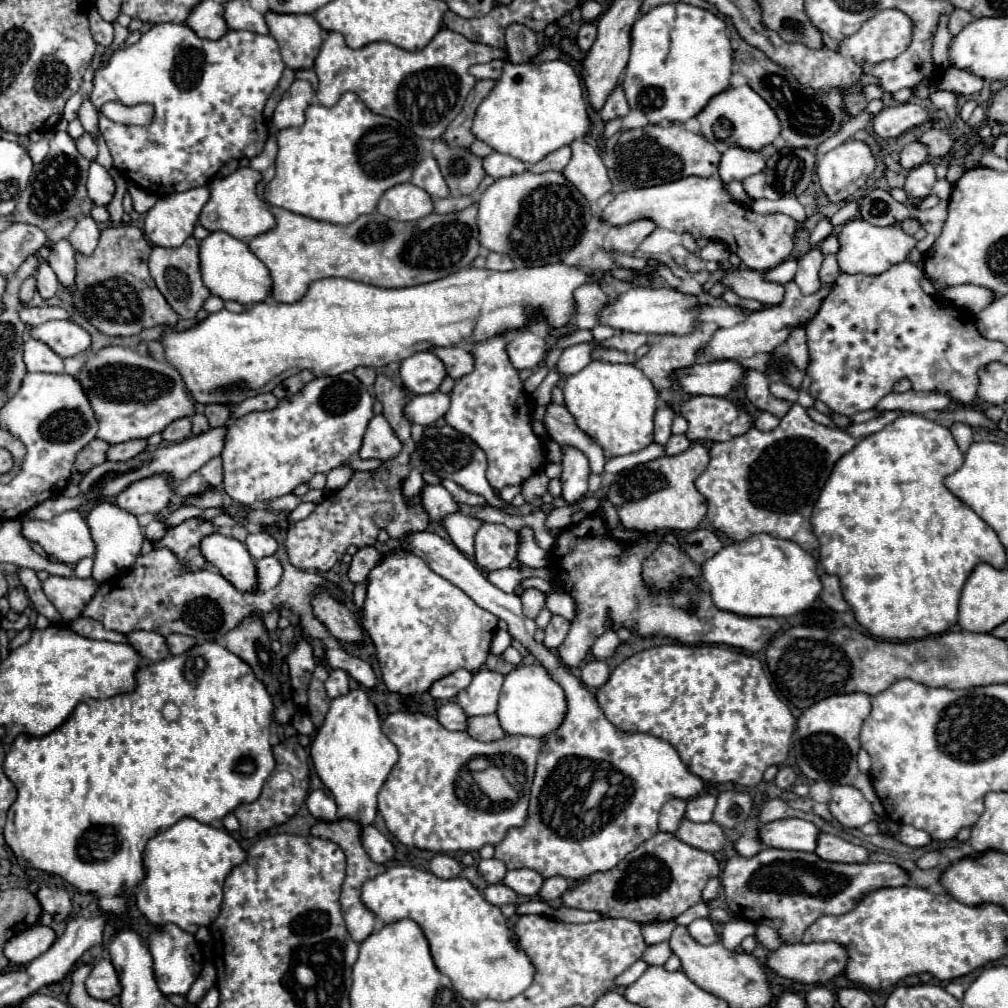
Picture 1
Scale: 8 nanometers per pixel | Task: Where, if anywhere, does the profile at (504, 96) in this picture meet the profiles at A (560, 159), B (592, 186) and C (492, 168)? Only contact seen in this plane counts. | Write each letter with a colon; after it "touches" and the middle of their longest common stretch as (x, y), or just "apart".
A: touches (548, 154)
B: touches (576, 139)
C: touches (512, 157)

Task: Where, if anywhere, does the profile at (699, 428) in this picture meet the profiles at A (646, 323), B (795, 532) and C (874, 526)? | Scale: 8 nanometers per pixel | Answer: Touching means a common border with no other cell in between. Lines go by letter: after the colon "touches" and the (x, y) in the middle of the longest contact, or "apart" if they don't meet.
A: apart
B: touches (732, 437)
C: apart

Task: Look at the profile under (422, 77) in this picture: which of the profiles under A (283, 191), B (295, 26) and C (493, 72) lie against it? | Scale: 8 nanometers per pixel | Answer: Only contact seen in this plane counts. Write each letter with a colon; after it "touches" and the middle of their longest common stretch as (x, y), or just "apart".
A: touches (372, 112)
B: touches (319, 51)
C: touches (482, 63)

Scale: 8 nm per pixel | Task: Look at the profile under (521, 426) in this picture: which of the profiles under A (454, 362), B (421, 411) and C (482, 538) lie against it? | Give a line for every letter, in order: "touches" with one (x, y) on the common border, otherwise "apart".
A: touches (471, 367)
B: touches (449, 406)
C: apart

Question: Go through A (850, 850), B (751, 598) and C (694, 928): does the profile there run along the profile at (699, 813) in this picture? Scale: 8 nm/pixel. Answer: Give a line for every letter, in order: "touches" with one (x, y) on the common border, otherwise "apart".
A: apart
B: apart
C: apart

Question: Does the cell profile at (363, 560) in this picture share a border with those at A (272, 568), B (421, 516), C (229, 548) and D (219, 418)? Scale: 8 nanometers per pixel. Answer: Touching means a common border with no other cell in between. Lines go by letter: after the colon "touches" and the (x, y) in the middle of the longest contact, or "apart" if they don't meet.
A: apart
B: touches (366, 545)
C: apart
D: apart

